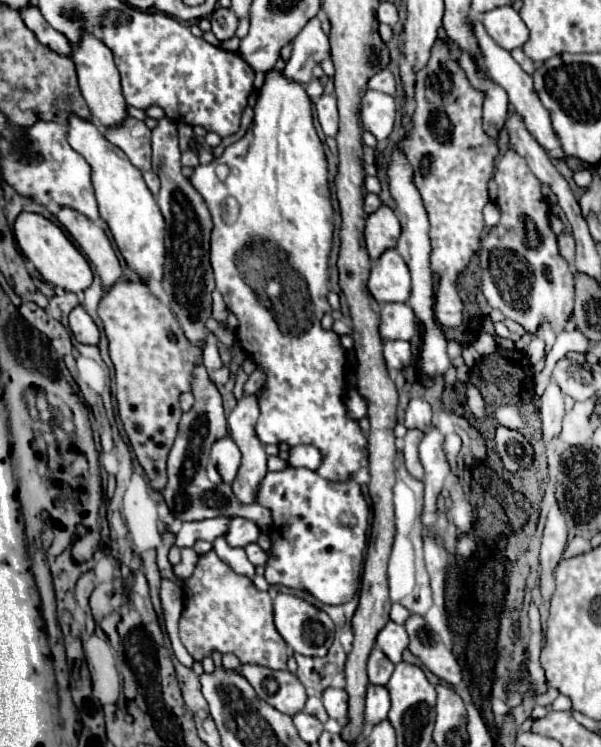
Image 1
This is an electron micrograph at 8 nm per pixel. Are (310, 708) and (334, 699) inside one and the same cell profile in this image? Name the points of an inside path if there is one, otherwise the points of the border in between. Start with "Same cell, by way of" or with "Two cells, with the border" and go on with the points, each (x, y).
Two cells, with the border (320, 694), (320, 697), (323, 700), (329, 718)

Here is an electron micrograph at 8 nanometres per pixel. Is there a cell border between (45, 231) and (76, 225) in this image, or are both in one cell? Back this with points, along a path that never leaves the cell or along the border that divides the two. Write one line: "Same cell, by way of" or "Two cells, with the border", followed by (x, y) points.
Two cells, with the border (55, 220), (68, 233), (75, 245), (81, 250), (81, 253), (89, 260), (94, 272)

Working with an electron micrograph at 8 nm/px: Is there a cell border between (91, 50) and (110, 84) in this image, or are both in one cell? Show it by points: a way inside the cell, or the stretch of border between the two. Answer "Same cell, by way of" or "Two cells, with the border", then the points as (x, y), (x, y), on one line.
Same cell, by way of (97, 70)

